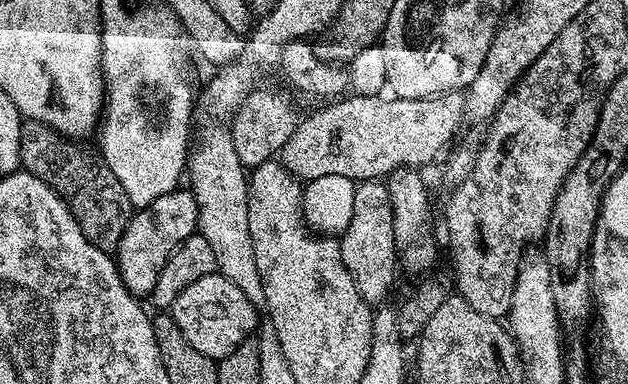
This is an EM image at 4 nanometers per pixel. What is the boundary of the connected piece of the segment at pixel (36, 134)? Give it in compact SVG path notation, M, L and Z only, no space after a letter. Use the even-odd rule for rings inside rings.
M27 119L20 122L20 164L27 172L33 173L51 184L68 209L74 215L82 235L104 253L115 254L120 246L123 232L130 223L134 210L122 183L114 179L114 171L104 164L95 152L83 149L79 140L64 137L41 121Z

